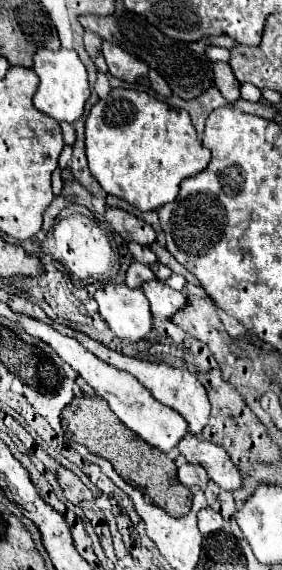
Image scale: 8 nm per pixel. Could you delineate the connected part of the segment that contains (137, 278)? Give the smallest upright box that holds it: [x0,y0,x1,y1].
[125,261,157,289]

